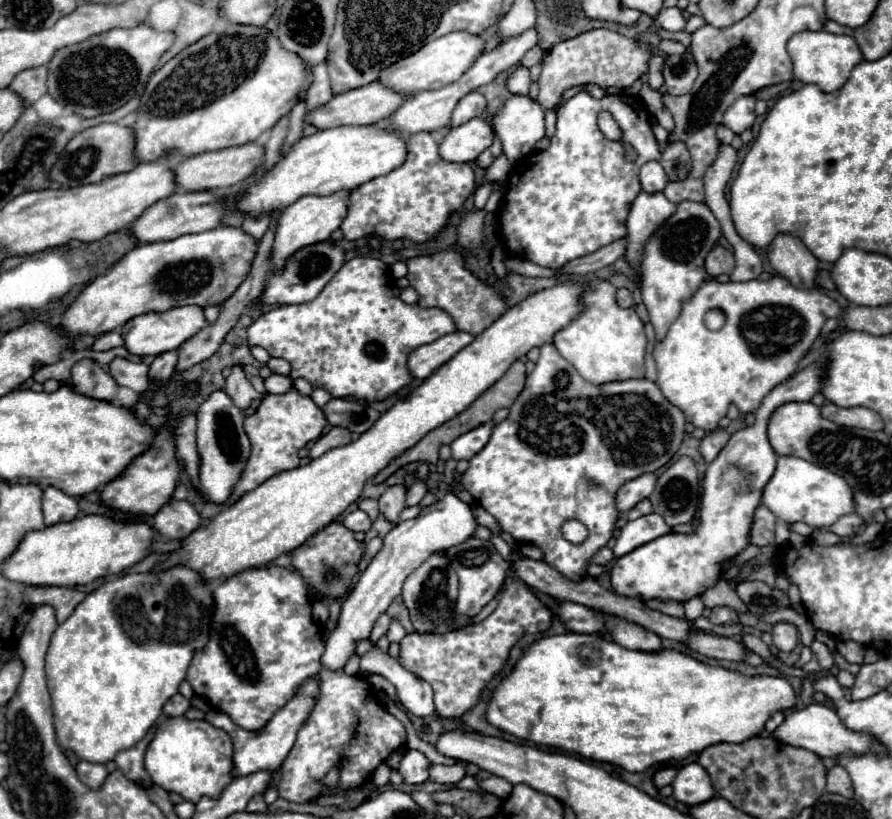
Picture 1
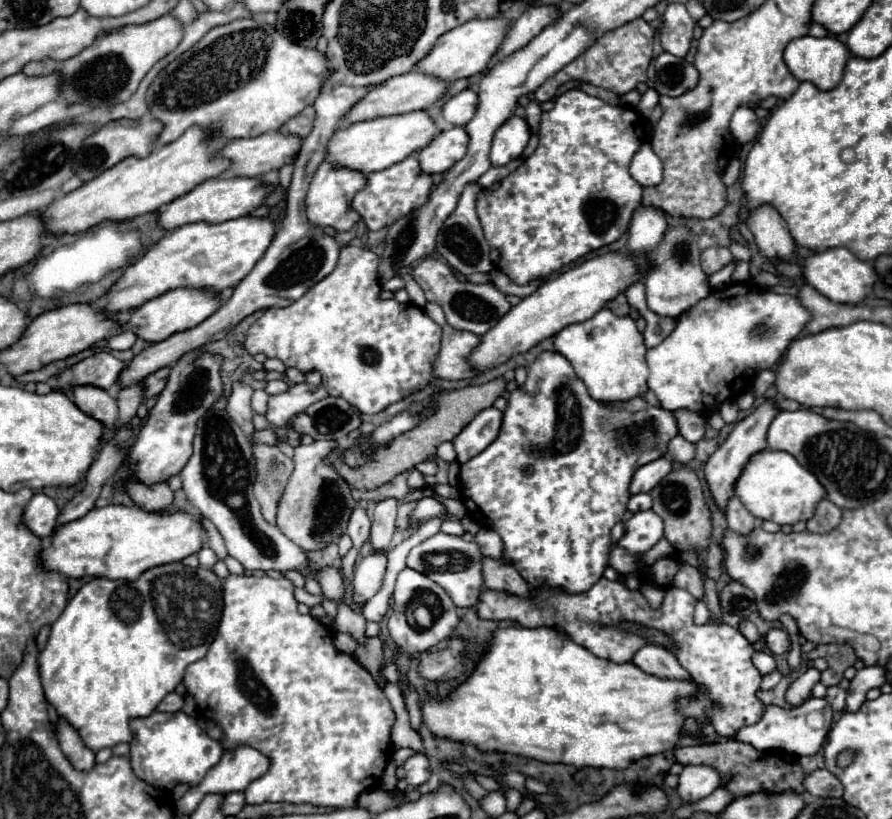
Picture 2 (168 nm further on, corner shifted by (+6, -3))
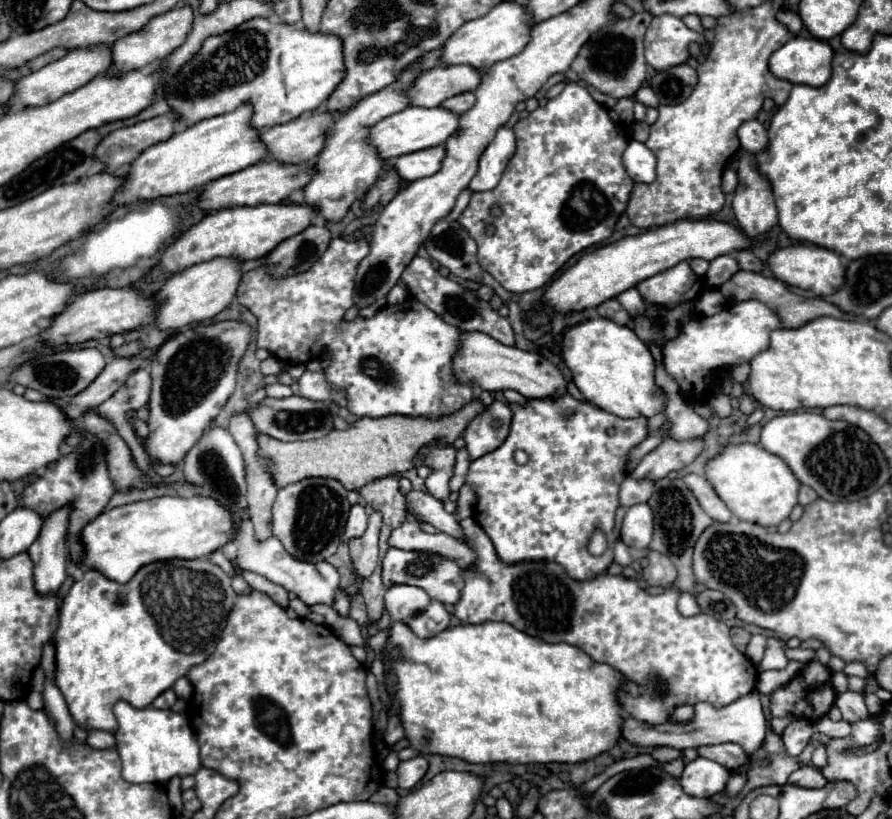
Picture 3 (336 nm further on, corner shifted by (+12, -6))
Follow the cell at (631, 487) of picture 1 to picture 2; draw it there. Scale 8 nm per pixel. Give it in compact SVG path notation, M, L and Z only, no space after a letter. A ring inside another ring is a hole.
M660 457L654 459L646 465L642 465L630 483L630 493L648 493L650 489L654 489L670 471L672 471L672 461L668 457Z

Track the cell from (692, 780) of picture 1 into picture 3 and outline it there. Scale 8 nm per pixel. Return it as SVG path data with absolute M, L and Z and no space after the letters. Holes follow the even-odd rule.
M698 756L694 762L690 762L684 768L680 776L680 786L686 794L694 798L710 798L724 790L728 778L730 778L728 768L724 768L714 760L706 760Z

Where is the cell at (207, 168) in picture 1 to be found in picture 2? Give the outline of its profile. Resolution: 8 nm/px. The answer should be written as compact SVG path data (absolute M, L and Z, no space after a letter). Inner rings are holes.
M270 131L270 133L262 133L258 137L250 137L250 139L234 139L228 141L222 147L222 155L232 159L232 167L230 173L234 175L250 175L250 177L262 177L268 171L280 171L282 165L292 163L298 155L302 147L302 137L288 133L284 135L282 131Z

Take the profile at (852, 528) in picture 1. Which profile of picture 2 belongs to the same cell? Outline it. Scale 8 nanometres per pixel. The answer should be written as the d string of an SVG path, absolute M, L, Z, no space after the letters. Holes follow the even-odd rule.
M822 499L816 505L814 517L806 521L806 527L814 533L826 533L826 531L832 531L834 527L838 527L840 519L842 519L842 509L836 507L834 503L830 503L828 499Z

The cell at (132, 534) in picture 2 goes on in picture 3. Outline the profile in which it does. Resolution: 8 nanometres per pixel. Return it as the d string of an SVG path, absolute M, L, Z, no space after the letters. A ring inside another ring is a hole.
M162 496L144 502L134 502L112 510L104 510L100 516L96 516L92 522L88 522L82 528L80 542L84 546L84 556L80 564L86 568L100 570L106 578L124 584L136 574L136 570L140 570L140 566L146 566L148 562L172 560L172 558L194 560L212 554L230 540L232 526L234 526L234 516L228 512L228 508L204 496Z

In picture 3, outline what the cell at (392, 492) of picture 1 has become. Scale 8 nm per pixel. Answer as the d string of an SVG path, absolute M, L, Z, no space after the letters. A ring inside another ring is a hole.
M372 512L364 536L354 538L354 540L348 542L350 556L352 556L354 564L356 564L356 572L362 578L368 578L374 572L374 568L376 568L380 526L382 526L382 514L380 512Z

